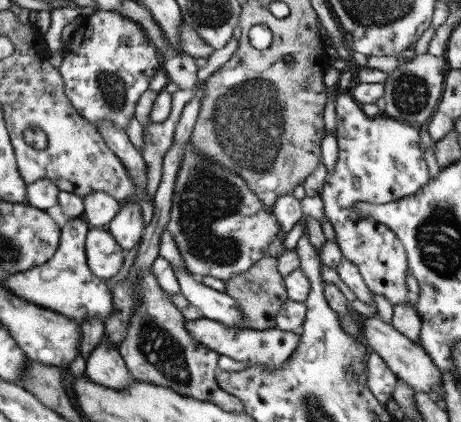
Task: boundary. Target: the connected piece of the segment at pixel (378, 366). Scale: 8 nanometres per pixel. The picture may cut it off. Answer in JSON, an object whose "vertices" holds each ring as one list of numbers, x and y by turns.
{"vertices":[[373,352,366,354,365,362,367,362,366,386,375,400,385,406,393,392,397,377,391,373,379,355]]}

